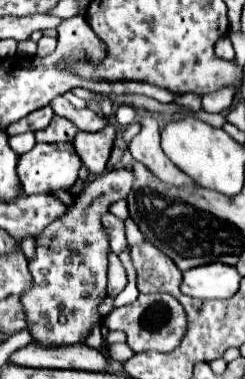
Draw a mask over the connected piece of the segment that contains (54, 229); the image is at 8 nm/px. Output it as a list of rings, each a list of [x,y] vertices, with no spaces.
[[[126,168],[96,176],[76,194],[74,204],[68,206],[66,214],[54,220],[52,224],[48,224],[44,228],[44,234],[36,238],[36,252],[28,264],[32,274],[32,288],[28,288],[28,292],[24,292],[22,296],[22,306],[26,314],[26,324],[28,324],[26,328],[32,334],[36,346],[58,348],[58,346],[82,344],[90,336],[94,326],[102,326],[104,318],[98,312],[98,306],[108,294],[106,272],[108,272],[108,254],[110,254],[110,240],[108,240],[108,232],[104,232],[102,216],[104,212],[108,212],[110,204],[126,198],[130,188],[132,188],[132,172]]]

